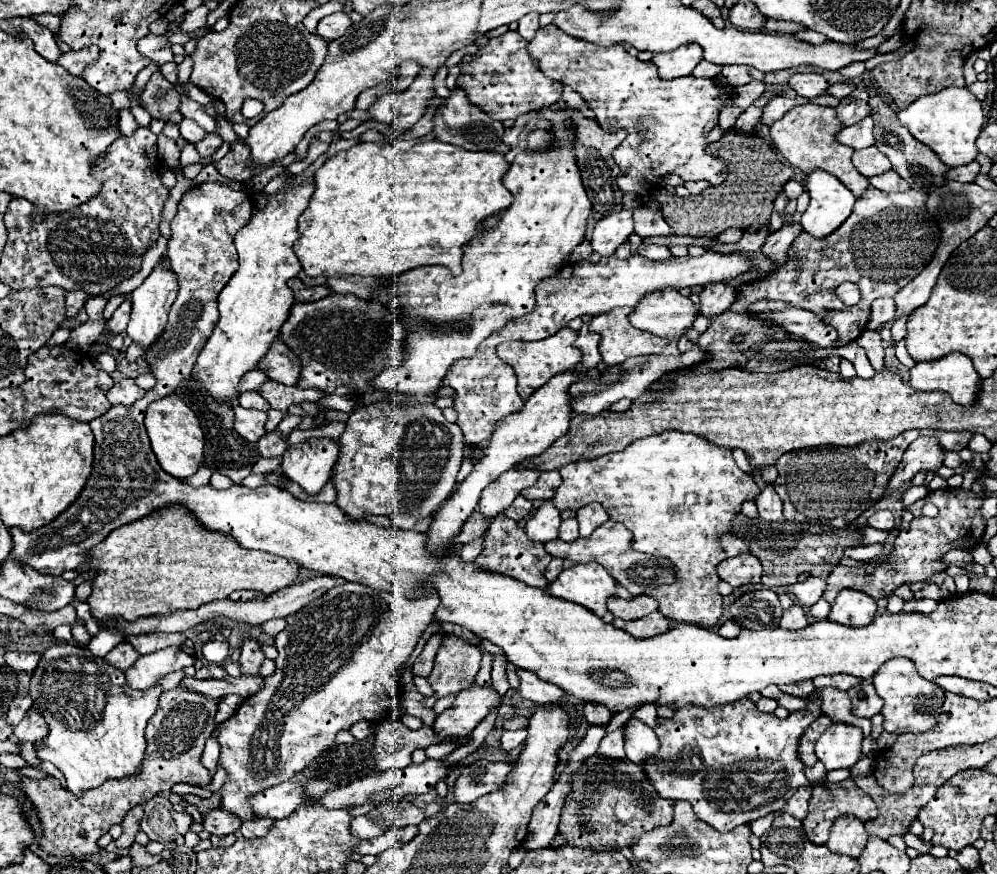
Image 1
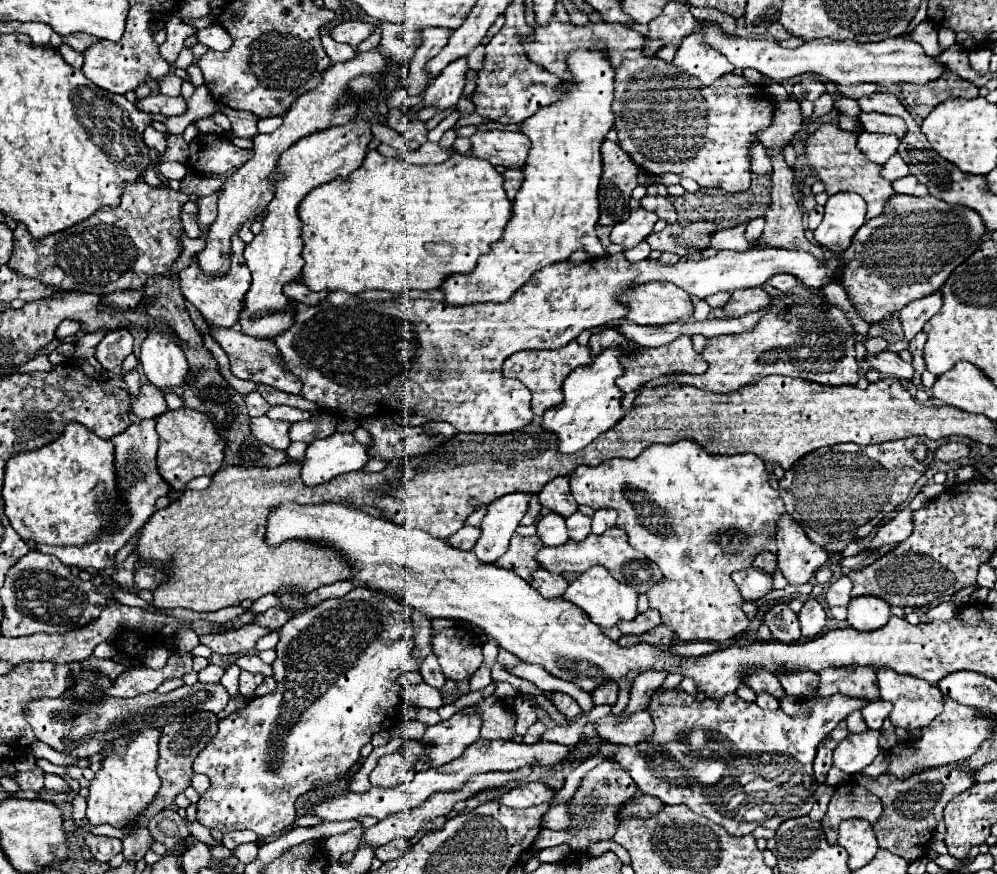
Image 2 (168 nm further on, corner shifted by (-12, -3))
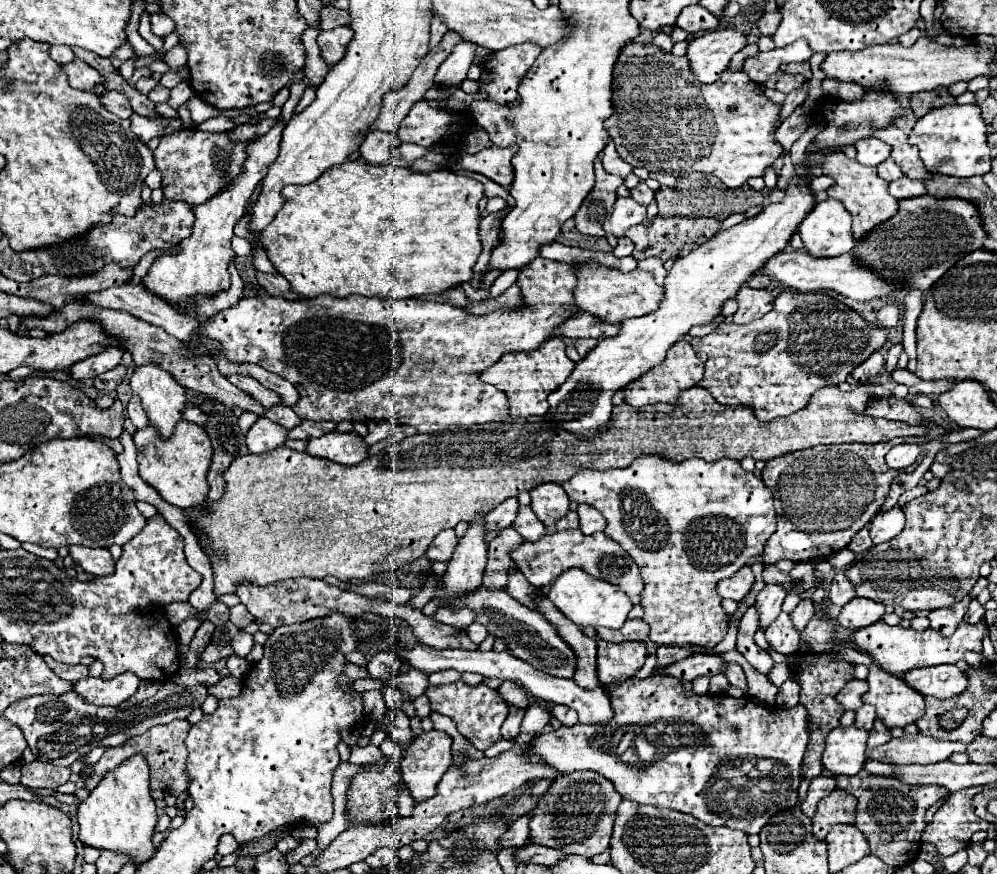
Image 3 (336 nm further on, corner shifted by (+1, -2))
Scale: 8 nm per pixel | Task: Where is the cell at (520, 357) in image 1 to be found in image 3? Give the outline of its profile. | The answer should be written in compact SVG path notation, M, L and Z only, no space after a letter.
M554 337L534 351L528 351L528 353L520 351L520 353L502 355L490 369L486 369L480 375L480 379L484 383L498 387L500 391L504 391L508 395L510 417L544 415L548 411L548 401L546 401L548 393L558 389L558 385L562 385L576 367L576 363L566 357L564 349L566 349L564 341L560 337Z

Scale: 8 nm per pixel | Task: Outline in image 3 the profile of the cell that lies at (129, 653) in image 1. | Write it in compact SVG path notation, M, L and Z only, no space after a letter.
M48 655L48 657L44 657L44 659L46 659L46 663L48 663L54 671L58 671L58 673L60 673L60 677L62 677L62 679L70 681L72 685L74 685L74 681L80 681L80 679L88 677L88 667L86 667L86 665L82 665L82 663L78 663L78 665L66 665L66 663L58 663L58 661L56 661L56 659L52 659L50 655Z

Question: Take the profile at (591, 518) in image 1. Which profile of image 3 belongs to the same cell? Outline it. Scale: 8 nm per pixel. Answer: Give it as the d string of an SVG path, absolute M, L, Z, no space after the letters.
M580 505L578 507L578 515L580 515L580 531L584 535L592 535L596 531L604 531L606 523L602 513L598 513L598 509L590 507L590 505Z

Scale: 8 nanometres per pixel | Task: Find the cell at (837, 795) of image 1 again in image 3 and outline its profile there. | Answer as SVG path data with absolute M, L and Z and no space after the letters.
M834 789L830 795L826 795L818 803L818 811L812 819L814 837L824 839L832 825L836 823L854 823L856 819L856 797L850 793L844 793L842 789Z

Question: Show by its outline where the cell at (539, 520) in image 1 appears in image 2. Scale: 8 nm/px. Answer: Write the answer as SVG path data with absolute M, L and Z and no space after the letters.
M549 512L537 522L537 536L543 540L545 546L559 546L569 540L567 528L565 528L565 518Z

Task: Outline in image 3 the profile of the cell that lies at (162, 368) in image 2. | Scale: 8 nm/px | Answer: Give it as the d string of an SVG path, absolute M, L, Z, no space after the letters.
M146 363L134 369L130 389L142 399L150 423L158 427L162 437L170 437L178 419L182 419L182 409L186 409L184 387L178 385L158 363Z

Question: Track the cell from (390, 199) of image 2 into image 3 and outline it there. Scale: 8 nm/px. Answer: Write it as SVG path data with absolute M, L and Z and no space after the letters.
M344 161L342 165L328 169L318 177L318 181L310 185L286 185L282 189L284 205L276 213L274 221L262 231L262 245L266 249L268 259L272 265L288 279L290 287L294 293L302 297L316 297L322 293L334 295L334 297L346 297L346 295L364 295L364 297L392 297L392 299L406 299L406 297L416 297L416 295L438 295L454 285L460 285L462 281L472 279L472 267L478 261L482 253L482 243L478 235L478 225L480 225L480 209L478 203L484 197L484 185L472 177L458 175L448 169L440 171L430 171L430 173L418 173L410 171L404 167L396 167L392 163L384 165L370 165L362 161Z

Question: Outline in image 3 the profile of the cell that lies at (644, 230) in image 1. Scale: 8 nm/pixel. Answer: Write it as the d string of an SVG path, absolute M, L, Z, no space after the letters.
M640 181L630 193L632 193L632 199L638 201L640 205L646 205L648 207L654 201L654 191L644 181Z

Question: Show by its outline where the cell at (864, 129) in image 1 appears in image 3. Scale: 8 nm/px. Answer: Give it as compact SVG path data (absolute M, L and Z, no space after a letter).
M876 137L858 139L858 141L854 143L854 147L856 147L856 153L858 153L858 155L856 155L856 161L862 163L862 165L872 165L872 167L876 167L878 163L882 163L884 159L890 157L890 147L888 147L884 141L876 139Z

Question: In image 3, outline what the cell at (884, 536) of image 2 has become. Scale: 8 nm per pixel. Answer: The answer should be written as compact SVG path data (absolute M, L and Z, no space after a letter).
M892 507L886 513L878 513L870 525L870 537L874 545L894 539L904 529L904 513L900 507Z

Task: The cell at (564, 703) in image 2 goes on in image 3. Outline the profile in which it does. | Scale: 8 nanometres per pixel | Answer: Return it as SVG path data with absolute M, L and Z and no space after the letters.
M552 705L550 713L562 723L562 725L574 725L578 721L578 715L574 713L574 709L566 707L566 705Z

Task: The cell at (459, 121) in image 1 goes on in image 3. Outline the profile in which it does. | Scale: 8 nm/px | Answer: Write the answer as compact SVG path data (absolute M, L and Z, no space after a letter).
M492 145L492 147L486 147L482 151L474 153L474 155L462 153L460 161L454 163L454 169L482 173L488 179L500 183L504 189L508 189L514 179L514 171L512 171L512 163L510 163L514 153L516 153L516 145L510 145L510 147Z

